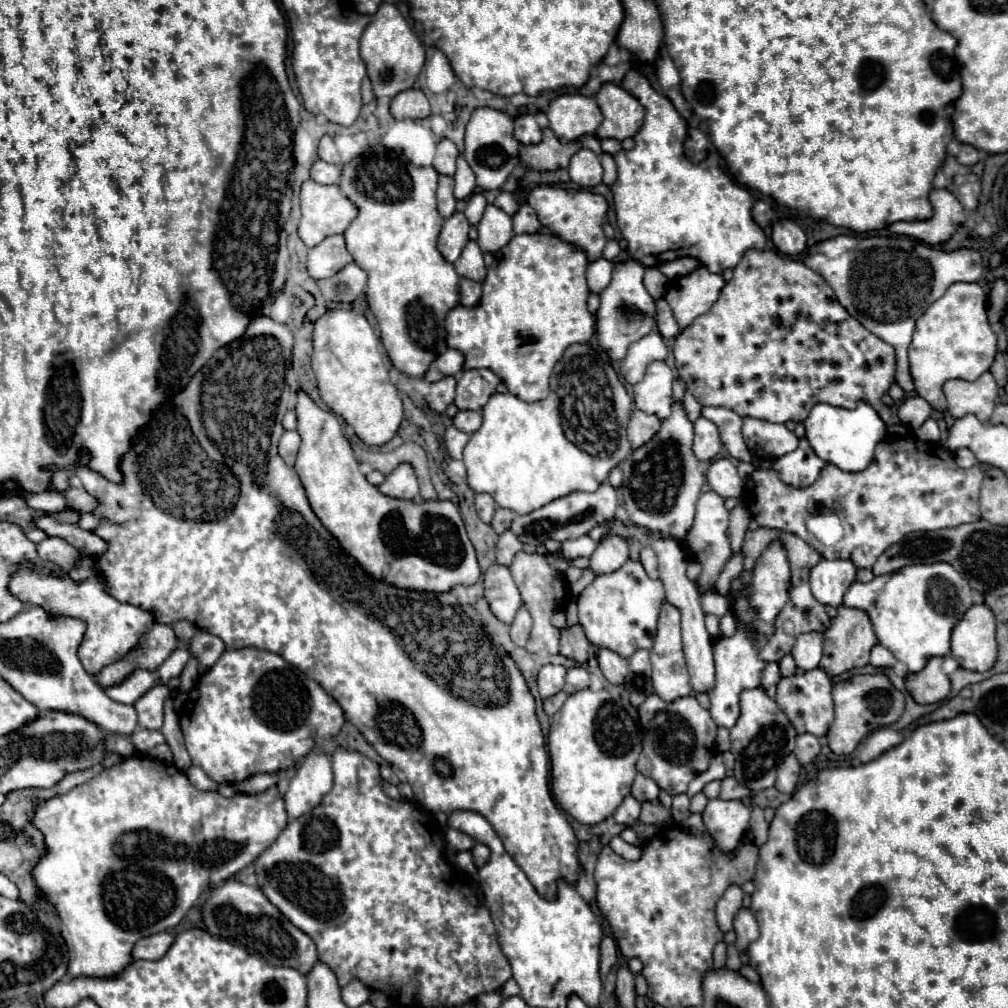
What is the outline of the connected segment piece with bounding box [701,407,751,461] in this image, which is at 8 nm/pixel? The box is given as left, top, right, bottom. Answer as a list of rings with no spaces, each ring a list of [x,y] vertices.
[[[703,407],[701,415],[709,421],[713,421],[719,427],[721,439],[723,439],[727,451],[735,459],[751,461],[751,453],[749,453],[749,449],[747,449],[747,445],[743,443],[743,437],[741,437],[743,419],[735,411],[725,409],[725,407]]]

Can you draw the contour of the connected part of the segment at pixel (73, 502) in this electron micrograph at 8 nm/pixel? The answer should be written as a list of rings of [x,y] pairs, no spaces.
[[[69,487],[67,491],[63,491],[63,497],[65,497],[69,509],[81,511],[81,513],[95,511],[95,499],[91,495],[87,495],[87,491],[83,491],[81,487]]]

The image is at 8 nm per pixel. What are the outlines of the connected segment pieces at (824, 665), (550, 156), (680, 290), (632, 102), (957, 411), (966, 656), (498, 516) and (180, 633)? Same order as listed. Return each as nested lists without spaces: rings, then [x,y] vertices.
[[[845,605],[837,607],[837,617],[831,619],[831,627],[823,633],[823,639],[825,639],[825,647],[823,647],[823,657],[821,657],[819,669],[823,669],[829,677],[837,677],[853,667],[867,665],[869,653],[871,653],[873,645],[877,643],[869,615],[861,609],[851,609]]]
[[[543,129],[543,141],[539,145],[523,145],[519,149],[521,163],[539,171],[555,171],[559,167],[567,167],[571,155],[583,147],[589,147],[589,141],[597,141],[597,137],[583,135],[563,145],[551,129]]]
[[[701,265],[691,275],[671,279],[667,283],[665,301],[673,309],[679,327],[685,329],[699,315],[711,309],[711,305],[719,299],[723,287],[725,287],[725,279],[721,275],[709,273],[707,267]]]
[[[605,83],[595,95],[595,99],[605,117],[599,129],[595,131],[599,139],[613,137],[617,141],[623,141],[627,137],[633,137],[641,129],[645,109],[623,87],[615,83]]]
[[[989,371],[977,381],[951,379],[943,385],[943,391],[947,397],[947,409],[955,419],[973,413],[981,423],[989,421],[999,395],[999,387]]]
[[[981,603],[967,609],[951,637],[951,655],[969,671],[989,671],[997,659],[995,615]]]
[[[497,509],[495,511],[495,517],[493,517],[493,523],[491,523],[491,527],[495,529],[495,533],[505,533],[505,531],[509,531],[509,527],[511,527],[511,523],[513,523],[513,519],[517,517],[517,513],[515,511],[511,511],[511,509]]]
[[[179,621],[173,624],[175,635],[180,640],[189,640],[197,632],[197,627],[188,621]]]

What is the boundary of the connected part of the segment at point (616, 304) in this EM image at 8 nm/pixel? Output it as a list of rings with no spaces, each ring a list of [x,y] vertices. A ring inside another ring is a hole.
[[[633,259],[617,263],[609,287],[599,295],[601,305],[597,309],[597,339],[601,349],[611,359],[623,359],[627,355],[627,347],[655,327],[655,301],[643,285],[643,273],[645,267]]]

